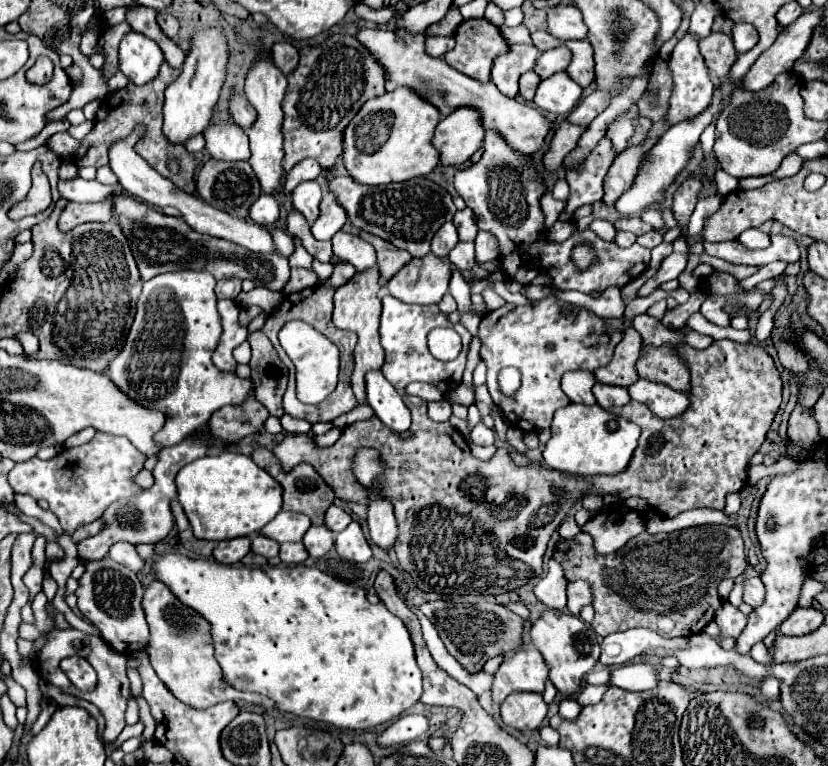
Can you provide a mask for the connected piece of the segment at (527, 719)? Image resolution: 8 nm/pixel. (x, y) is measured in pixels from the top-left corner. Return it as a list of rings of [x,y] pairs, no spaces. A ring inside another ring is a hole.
[[[512,692],[500,706],[504,724],[516,730],[538,730],[546,712],[548,706],[542,700],[542,694],[534,692]]]

